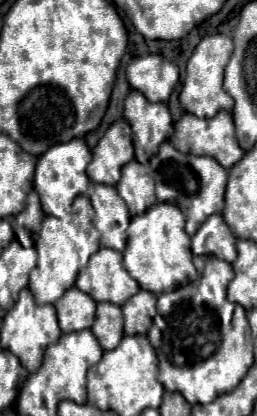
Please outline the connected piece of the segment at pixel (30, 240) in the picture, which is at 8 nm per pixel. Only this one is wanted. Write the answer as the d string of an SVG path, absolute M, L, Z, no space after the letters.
M32 190L32 192L28 194L26 208L16 216L16 238L18 238L18 242L20 242L24 248L32 248L32 246L34 246L44 216L46 216L46 214L42 212L40 198L38 198L38 194Z

